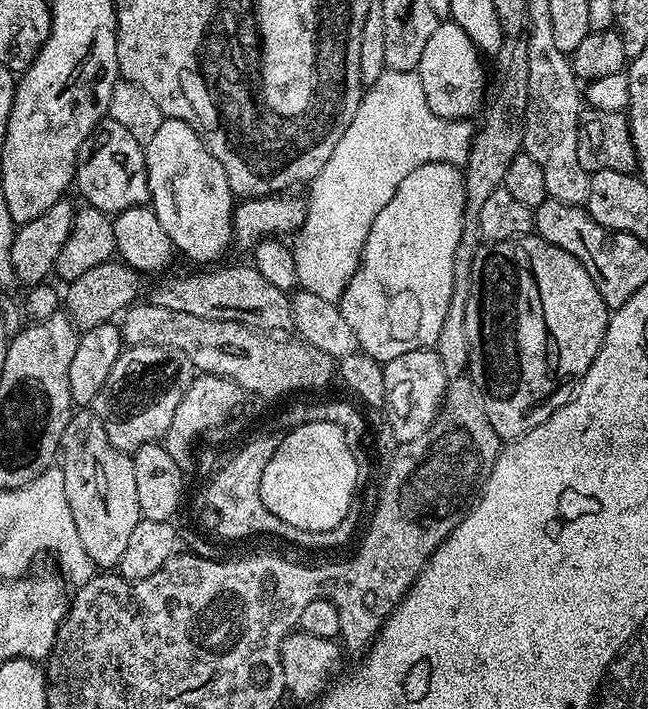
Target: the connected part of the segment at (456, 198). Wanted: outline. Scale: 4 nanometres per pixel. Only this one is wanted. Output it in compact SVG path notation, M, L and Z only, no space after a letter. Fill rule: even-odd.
M427 164L418 166L418 170L410 170L406 178L402 178L400 191L394 194L390 202L378 214L376 224L370 228L368 240L364 244L364 253L360 256L360 264L356 267L356 272L352 275L352 281L346 286L344 295L340 297L340 313L342 318L346 318L350 330L354 330L354 338L358 338L360 343L359 351L368 353L369 356L381 362L387 362L398 358L400 352L418 350L431 345L440 329L440 320L446 318L446 306L448 305L448 295L454 286L454 250L456 249L457 234L464 228L464 173L455 164Z

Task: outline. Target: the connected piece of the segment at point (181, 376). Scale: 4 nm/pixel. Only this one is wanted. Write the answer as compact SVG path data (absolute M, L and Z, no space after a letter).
M145 344L137 348L128 346L118 362L114 362L110 378L106 378L90 408L102 422L113 446L132 454L144 444L163 441L174 410L178 410L178 402L182 402L182 394L186 394L193 378L190 358L178 350Z

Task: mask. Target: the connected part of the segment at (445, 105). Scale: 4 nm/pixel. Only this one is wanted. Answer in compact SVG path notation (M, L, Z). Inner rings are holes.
M451 20L437 23L417 68L423 93L426 94L426 104L434 114L447 120L463 120L479 113L486 98L486 80L480 59L479 49L460 26Z

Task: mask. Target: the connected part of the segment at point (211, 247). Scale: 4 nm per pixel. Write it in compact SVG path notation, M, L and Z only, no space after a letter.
M166 118L143 149L150 186L150 207L154 214L158 214L162 230L170 234L173 249L193 260L196 266L208 266L219 261L216 259L227 250L228 244L230 248L233 243L234 211L234 197L226 170L222 170L222 162L210 154L195 128L181 120Z

